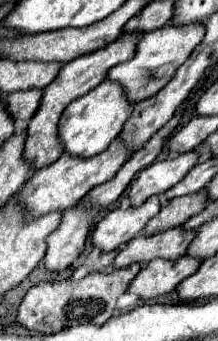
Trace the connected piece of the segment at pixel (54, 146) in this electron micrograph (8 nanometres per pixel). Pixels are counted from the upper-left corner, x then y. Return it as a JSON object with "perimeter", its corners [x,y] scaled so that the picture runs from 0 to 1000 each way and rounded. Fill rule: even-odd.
{"perimeter":[[[569,97],[569,103],[550,103],[523,126],[486,132],[486,138],[468,138],[468,144],[440,144],[431,155],[367,161],[367,167],[349,167],[339,179],[294,185],[294,196],[275,202],[266,226],[202,261],[193,302],[183,302],[165,337],[156,337],[156,343],[138,349],[138,361],[128,361],[110,466],[147,472],[147,484],[156,484],[165,496],[183,496],[183,490],[211,490],[211,484],[248,478],[248,472],[284,455],[294,431],[284,431],[284,413],[275,413],[275,402],[266,402],[266,355],[275,355],[275,343],[284,343],[294,314],[321,308],[339,290],[376,284],[385,273],[422,267],[431,255],[450,255],[450,249],[486,232],[495,208],[505,208],[523,191],[550,191],[550,185],[606,173],[615,155],[624,155],[624,126],[633,126],[633,114],[642,114],[642,97]]]}

